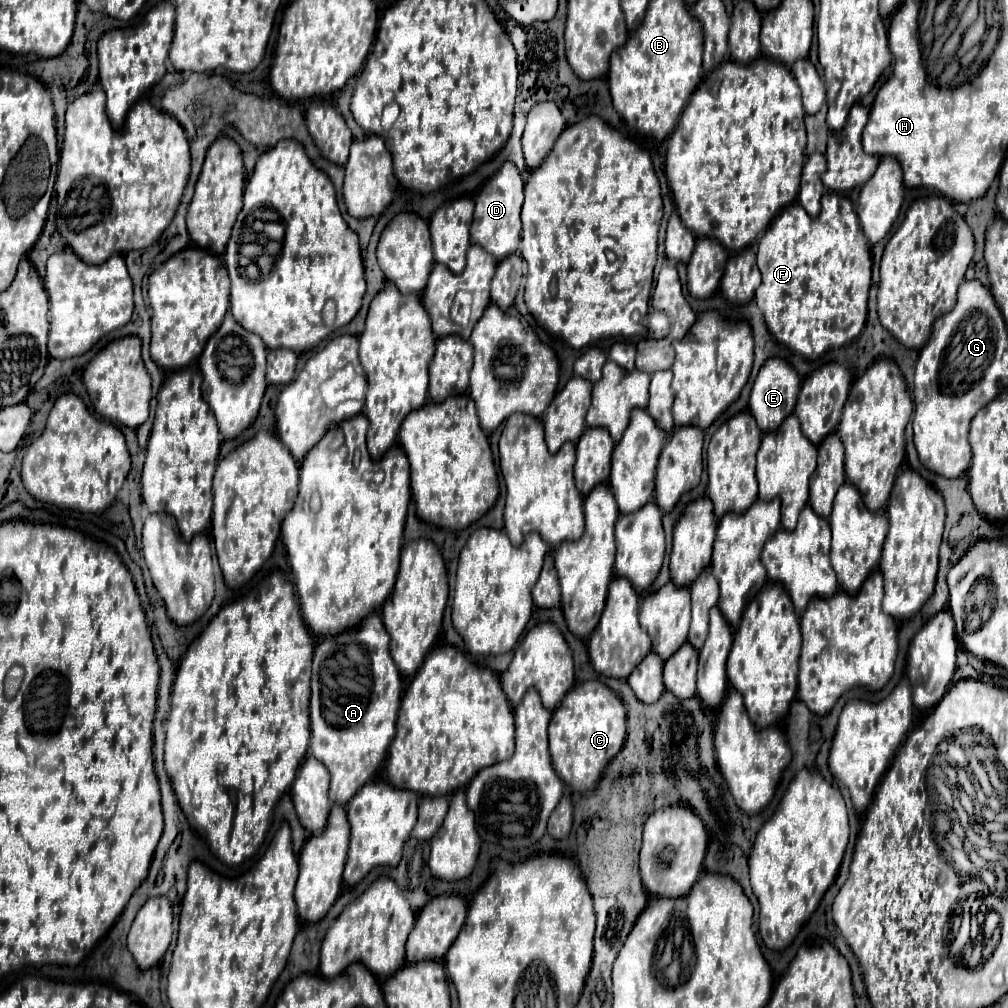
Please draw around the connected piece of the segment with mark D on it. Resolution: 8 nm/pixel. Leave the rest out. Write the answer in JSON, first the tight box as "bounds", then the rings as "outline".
{"bounds":[470,162,524,262],"outline":[[[506,162],[478,192],[476,210],[470,228],[470,238],[474,244],[482,246],[488,254],[492,254],[498,262],[518,252],[520,244],[520,210],[524,202],[524,182],[518,168],[512,162]]]}

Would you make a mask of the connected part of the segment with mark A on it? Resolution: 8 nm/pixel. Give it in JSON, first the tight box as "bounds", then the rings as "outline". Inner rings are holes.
{"bounds":[310,614,402,806],"outline":[[[378,614],[368,616],[356,632],[332,636],[316,646],[312,662],[312,702],[310,702],[310,752],[330,772],[330,800],[346,806],[348,800],[376,774],[388,754],[388,744],[396,732],[396,716],[400,708],[402,676],[388,652],[390,636]]]}

